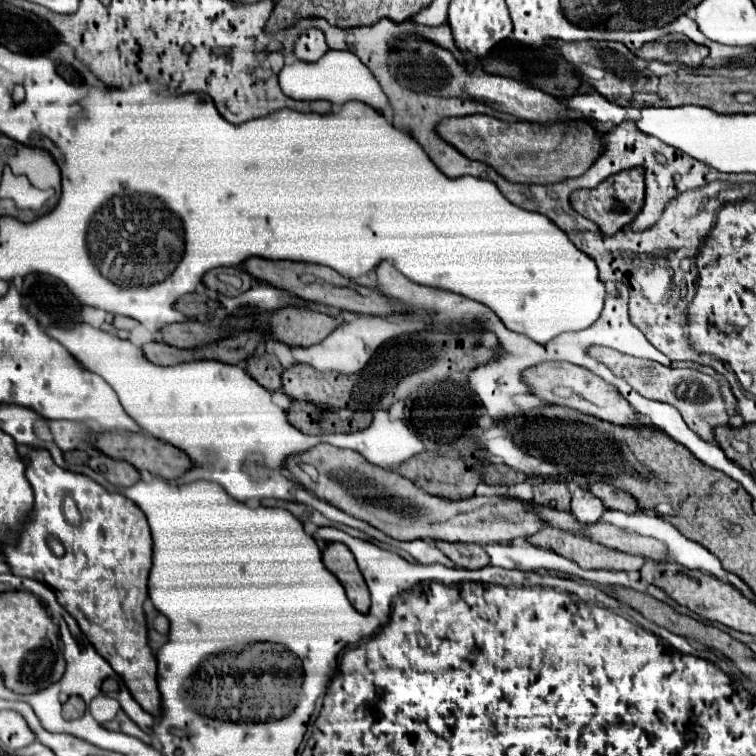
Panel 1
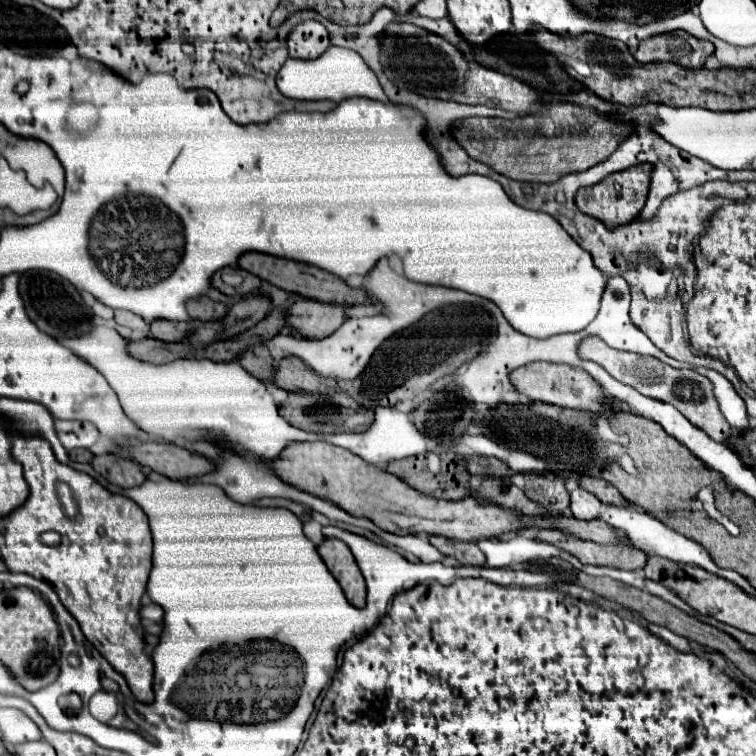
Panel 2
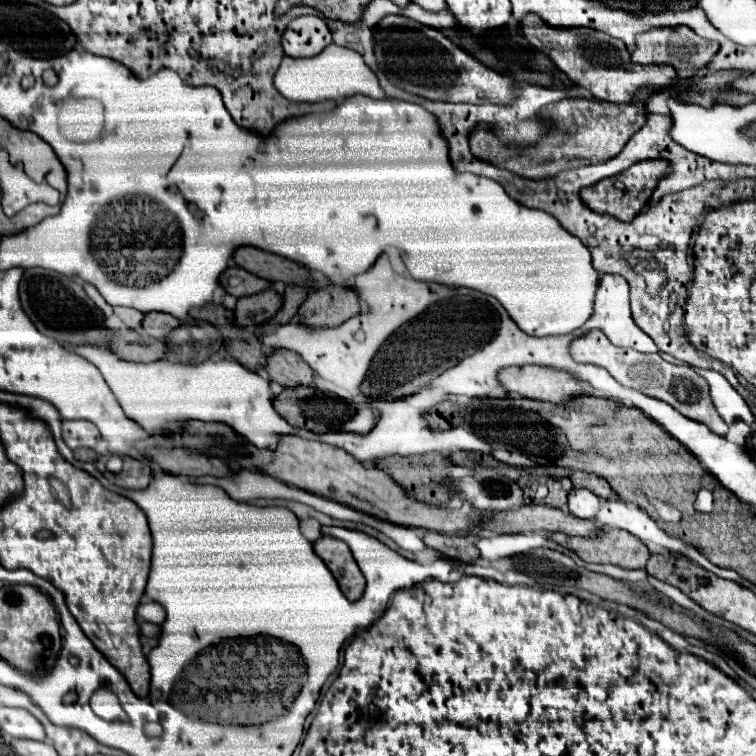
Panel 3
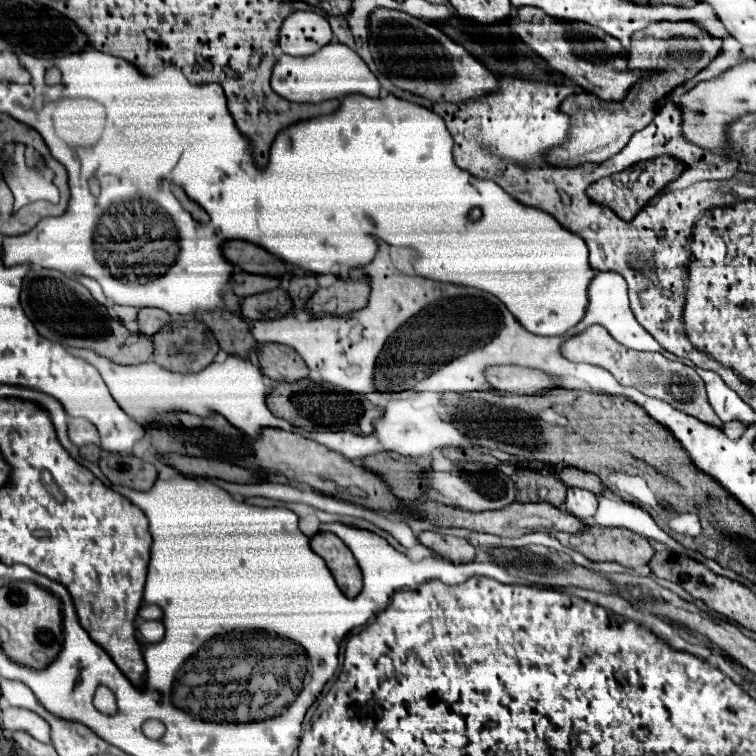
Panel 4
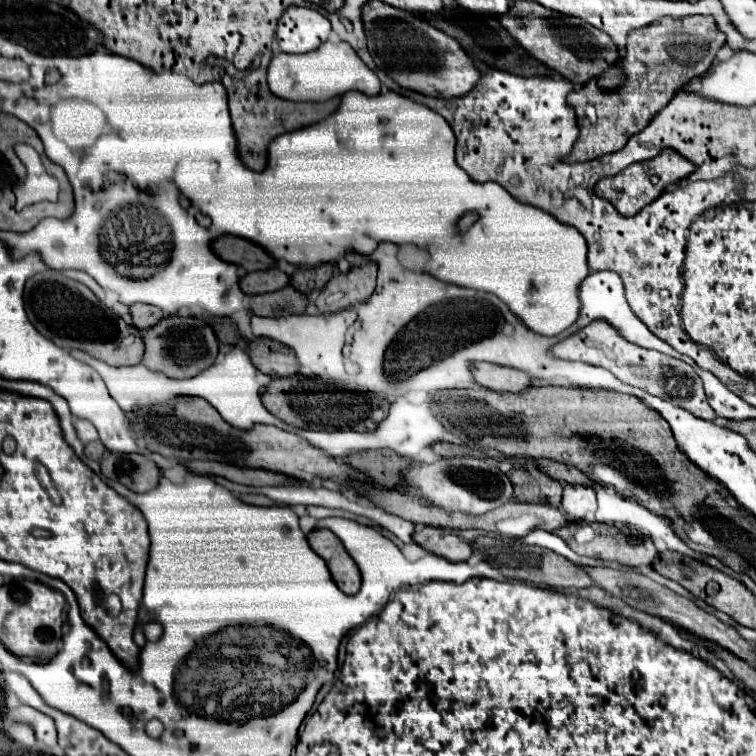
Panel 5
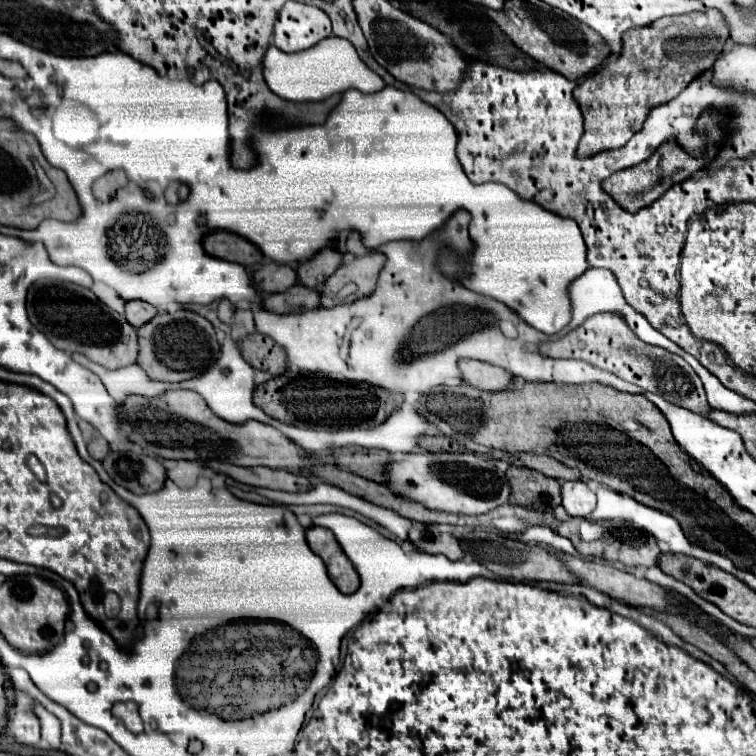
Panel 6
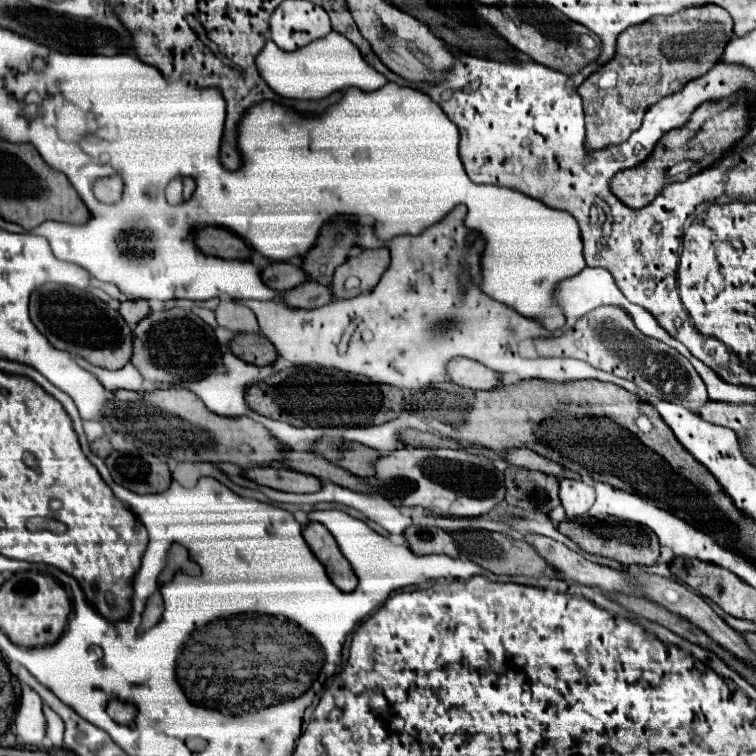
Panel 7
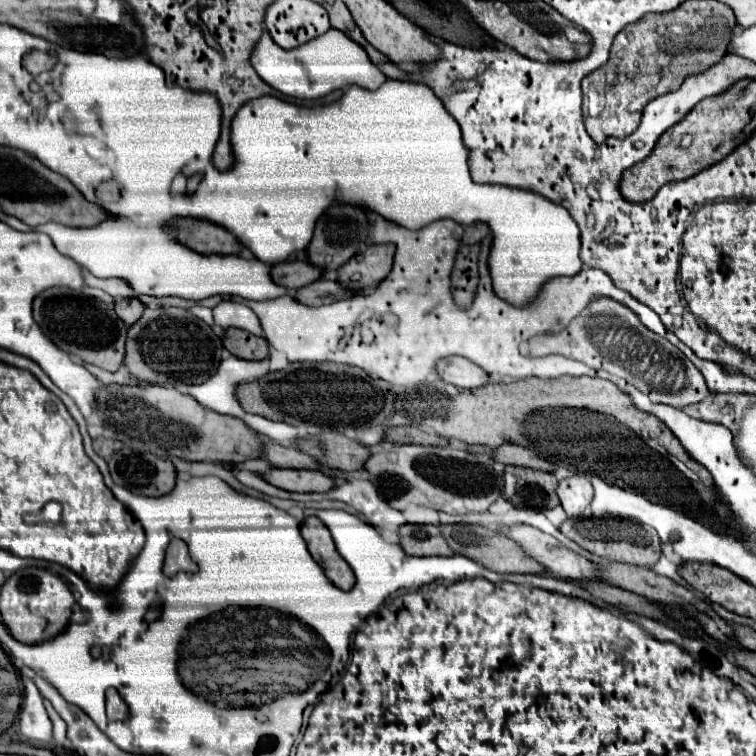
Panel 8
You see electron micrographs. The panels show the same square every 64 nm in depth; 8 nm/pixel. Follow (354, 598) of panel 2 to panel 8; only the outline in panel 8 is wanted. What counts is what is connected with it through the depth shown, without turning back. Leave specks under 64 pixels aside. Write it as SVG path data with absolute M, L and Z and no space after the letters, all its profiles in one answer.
M314 516L306 518L302 524L302 538L308 544L312 558L322 566L326 576L340 590L350 590L356 584L356 576L348 562L338 554L328 528Z

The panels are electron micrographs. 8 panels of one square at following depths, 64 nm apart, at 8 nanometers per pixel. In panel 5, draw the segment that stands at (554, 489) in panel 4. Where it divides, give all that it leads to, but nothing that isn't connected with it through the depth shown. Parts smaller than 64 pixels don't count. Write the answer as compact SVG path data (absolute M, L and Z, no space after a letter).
M512 468L508 478L514 486L514 500L534 502L534 504L552 504L560 506L562 486L558 480L546 476L538 468Z

